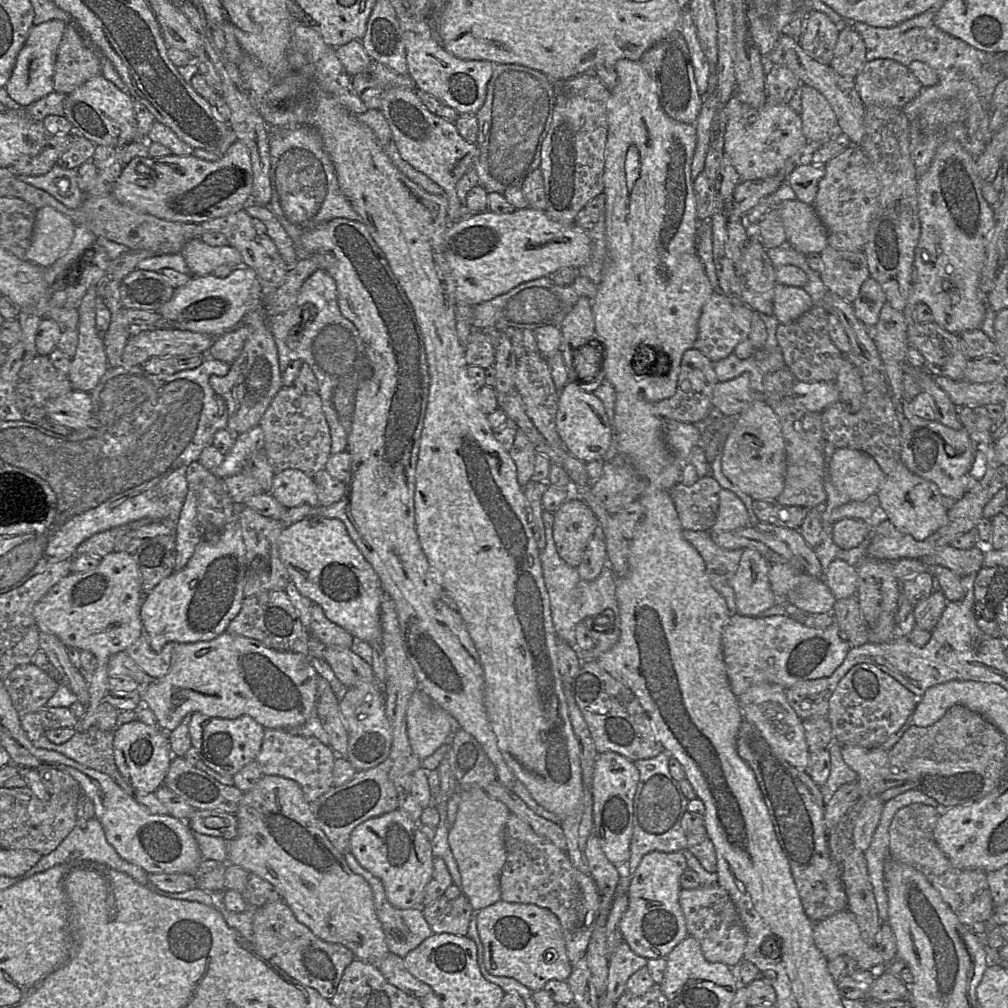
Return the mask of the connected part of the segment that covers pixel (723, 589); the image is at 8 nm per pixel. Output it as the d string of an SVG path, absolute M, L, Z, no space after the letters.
M683 530L682 534L699 552L710 584L724 598L730 613L737 613L731 580L738 569L743 549L719 547L712 540L709 531Z

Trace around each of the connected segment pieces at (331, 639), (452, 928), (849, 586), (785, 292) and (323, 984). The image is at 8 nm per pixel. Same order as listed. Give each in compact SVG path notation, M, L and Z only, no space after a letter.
M312 604L310 611L311 623L309 626L309 633L312 637L326 646L351 648L354 638L353 635L337 624L329 621L319 605Z
M465 895L448 902L444 911L431 925L434 934L448 933L466 936L474 910Z
M840 559L833 560L824 575L824 582L836 600L855 596L857 581L856 568Z
M776 283L773 293L773 315L779 324L798 319L814 305L810 295L801 287Z
M283 900L249 909L254 909L252 944L257 954L302 985L315 989L323 998L332 999L345 969L356 959L353 952L341 944L316 937L308 927L298 922Z

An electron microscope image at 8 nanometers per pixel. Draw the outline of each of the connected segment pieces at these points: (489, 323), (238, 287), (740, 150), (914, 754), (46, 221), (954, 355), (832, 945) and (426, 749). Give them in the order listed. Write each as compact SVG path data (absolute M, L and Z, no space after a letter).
M579 275L572 284L559 286L549 277L541 277L522 283L510 291L489 301L473 306L471 324L474 329L497 329L504 332L507 328L535 331L545 325L560 326L580 297L593 300L598 285L583 275Z
M237 266L225 278L215 277L213 273L191 277L186 285L175 288L171 299L157 312L168 328L198 332L216 339L238 326L245 314L262 301L262 288L255 271L248 266Z
M736 96L722 107L724 113L724 155L727 156L739 174L741 181L762 179L777 174L786 162L798 154L806 145L800 116L789 104L766 102L761 108L753 109Z
M955 705L949 708L943 715L943 717L933 725L928 727L911 726L903 733L903 735L895 743L895 745L888 750L888 761L885 767L885 781L890 782L901 780L911 782L915 785L915 789L911 790L918 790L928 797L934 799L939 805L946 808L952 808L960 805L968 805L974 803L990 794L1002 782L1005 769L1006 741L1002 733L980 714L968 710L964 706Z
M50 206L37 210L31 244L26 252L26 260L42 268L55 263L70 247L75 235L75 225L71 219Z
M935 322L907 326L907 344L924 358L924 368L932 376L963 380L968 362L959 335L950 333Z
M848 910L815 922L813 938L827 960L847 956L856 962L860 970L871 971L874 976L884 972L882 955L863 940L856 918Z
M420 687L409 700L406 722L409 744L420 760L449 743L452 734L460 728L458 722L435 704Z

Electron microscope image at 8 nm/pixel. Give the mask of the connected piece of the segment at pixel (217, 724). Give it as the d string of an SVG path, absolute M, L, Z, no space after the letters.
M193 713L189 722L189 734L192 747L194 747L200 759L215 772L223 776L234 776L244 766L256 760L260 752L265 728L248 715L236 719L211 718L201 713Z

